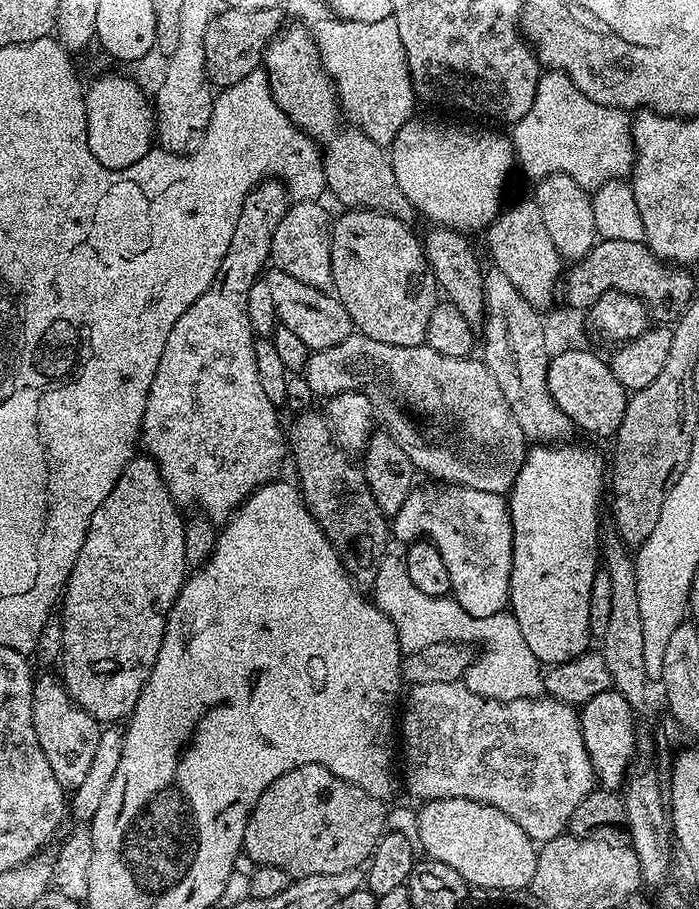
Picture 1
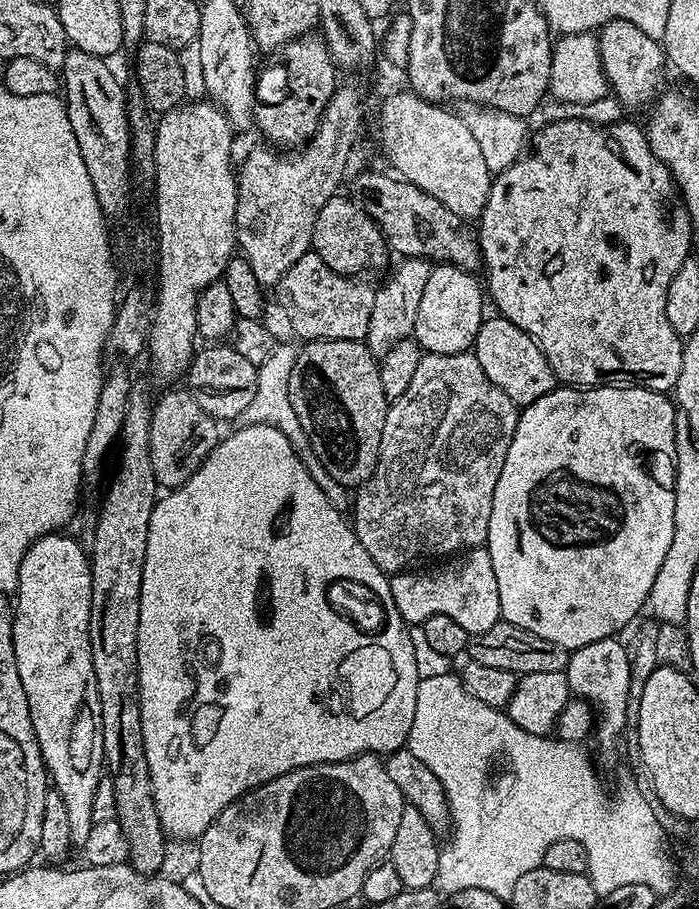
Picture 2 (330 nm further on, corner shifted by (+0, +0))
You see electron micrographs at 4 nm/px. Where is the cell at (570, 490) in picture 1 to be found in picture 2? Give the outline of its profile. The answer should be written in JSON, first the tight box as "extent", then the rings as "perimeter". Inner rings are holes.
{"extent":[486,386,678,650],"perimeter":[[[557,386],[551,392],[538,398],[533,404],[523,405],[522,411],[516,417],[516,429],[514,438],[510,442],[510,450],[506,450],[506,462],[502,462],[502,474],[498,474],[498,486],[494,486],[494,506],[490,510],[490,530],[488,531],[488,543],[486,545],[490,554],[490,562],[494,562],[494,578],[498,578],[498,602],[500,603],[500,615],[507,623],[518,626],[522,630],[530,630],[530,634],[538,634],[546,642],[555,642],[569,650],[590,646],[590,642],[602,642],[602,638],[610,638],[620,634],[620,631],[635,618],[641,611],[645,611],[650,586],[654,586],[654,578],[658,578],[658,569],[662,561],[666,559],[666,553],[670,550],[670,542],[674,542],[674,494],[676,493],[676,417],[678,409],[665,393],[651,392],[649,388],[633,388],[631,386]],[[640,452],[648,452],[648,472],[644,469],[644,460]]]}

